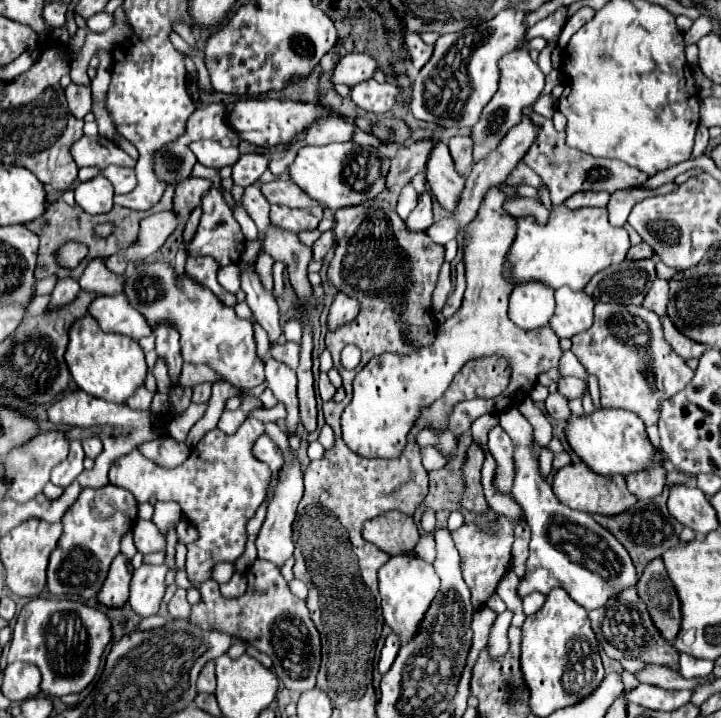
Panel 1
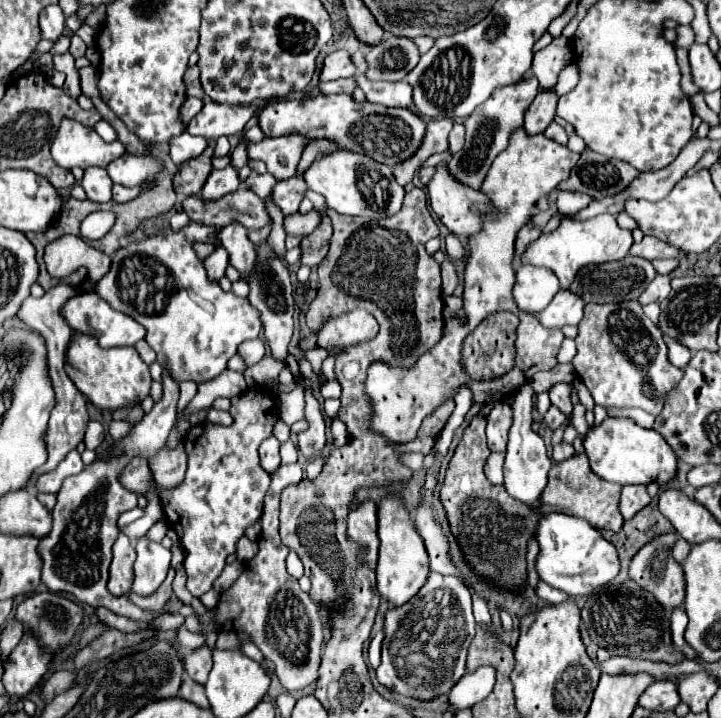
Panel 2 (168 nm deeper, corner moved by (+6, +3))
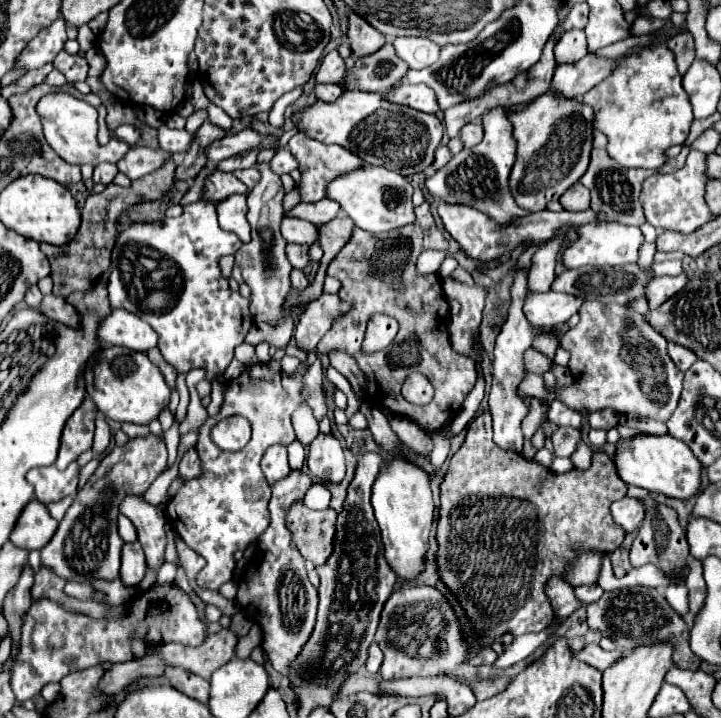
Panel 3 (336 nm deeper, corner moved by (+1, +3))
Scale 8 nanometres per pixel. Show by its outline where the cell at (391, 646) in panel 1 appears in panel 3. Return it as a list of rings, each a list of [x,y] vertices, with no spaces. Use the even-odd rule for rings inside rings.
[[[375,641],[371,643],[369,647],[369,659],[367,659],[367,669],[377,675],[379,673],[379,667],[381,667],[381,661],[383,661],[383,653],[379,649],[379,645],[375,645]]]

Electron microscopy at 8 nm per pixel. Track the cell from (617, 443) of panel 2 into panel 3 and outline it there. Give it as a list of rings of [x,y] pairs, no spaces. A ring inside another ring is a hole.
[[[637,435],[633,439],[621,439],[617,443],[613,459],[615,459],[615,469],[619,471],[619,477],[627,485],[643,487],[651,493],[663,493],[663,495],[675,497],[675,499],[689,499],[693,493],[697,493],[699,483],[701,483],[701,463],[695,459],[691,449],[683,441],[679,441],[671,435]]]

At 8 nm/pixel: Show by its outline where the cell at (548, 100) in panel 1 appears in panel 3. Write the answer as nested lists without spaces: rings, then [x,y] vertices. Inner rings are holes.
[[[571,29],[571,31],[563,33],[555,45],[555,63],[557,65],[565,65],[565,63],[571,65],[571,63],[583,59],[587,53],[589,51],[587,51],[585,33]]]

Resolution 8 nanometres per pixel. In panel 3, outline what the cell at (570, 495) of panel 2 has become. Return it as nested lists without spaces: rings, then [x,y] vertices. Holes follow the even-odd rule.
[[[481,413],[477,417],[473,417],[473,421],[467,427],[467,437],[465,443],[461,445],[461,449],[451,457],[449,463],[449,471],[441,483],[441,507],[439,507],[439,525],[437,525],[437,541],[439,541],[439,553],[437,553],[437,565],[439,565],[439,575],[445,581],[445,585],[451,589],[451,593],[457,595],[457,601],[461,603],[461,607],[465,609],[465,613],[469,615],[469,619],[473,619],[475,623],[475,631],[487,637],[499,637],[503,633],[511,633],[511,635],[525,635],[525,633],[539,633],[545,627],[549,627],[553,623],[553,609],[551,603],[545,595],[545,583],[551,575],[561,575],[565,561],[571,559],[579,547],[583,549],[601,549],[601,551],[615,551],[621,543],[623,543],[623,529],[619,529],[619,525],[615,525],[609,505],[621,497],[627,495],[627,485],[619,479],[613,461],[609,455],[605,455],[603,451],[595,451],[593,459],[591,459],[591,467],[581,471],[581,469],[571,469],[567,473],[555,475],[551,473],[547,467],[539,465],[536,461],[527,461],[523,459],[519,453],[513,451],[503,451],[499,449],[492,439],[492,416],[491,413]]]

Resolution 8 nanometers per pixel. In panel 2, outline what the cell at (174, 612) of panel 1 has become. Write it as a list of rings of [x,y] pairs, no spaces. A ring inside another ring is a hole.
[[[180,563],[178,569],[176,569],[176,577],[174,577],[174,595],[176,595],[182,603],[192,605],[192,607],[198,611],[198,615],[204,615],[204,613],[208,611],[208,607],[204,607],[202,601],[200,601],[198,597],[194,597],[194,595],[186,589],[186,571],[184,571],[182,563]]]

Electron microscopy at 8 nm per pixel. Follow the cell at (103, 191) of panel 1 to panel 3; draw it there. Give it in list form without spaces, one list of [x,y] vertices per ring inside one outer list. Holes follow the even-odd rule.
[[[101,163],[95,167],[93,181],[101,183],[101,185],[109,185],[109,183],[113,183],[115,175],[117,175],[117,167],[113,163]]]

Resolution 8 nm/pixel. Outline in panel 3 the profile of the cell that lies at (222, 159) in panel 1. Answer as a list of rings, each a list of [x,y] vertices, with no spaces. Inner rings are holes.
[[[161,125],[159,129],[159,145],[163,151],[169,151],[173,155],[183,155],[191,147],[191,137],[193,133],[185,129],[169,129],[167,125]]]

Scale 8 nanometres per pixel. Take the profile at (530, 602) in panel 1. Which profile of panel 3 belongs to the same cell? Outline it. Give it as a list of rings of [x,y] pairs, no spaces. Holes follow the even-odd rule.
[[[587,585],[587,587],[575,587],[575,597],[577,597],[581,603],[585,603],[585,605],[597,601],[601,595],[603,595],[603,589],[601,589],[599,585],[595,585],[595,587],[593,587],[593,585]]]

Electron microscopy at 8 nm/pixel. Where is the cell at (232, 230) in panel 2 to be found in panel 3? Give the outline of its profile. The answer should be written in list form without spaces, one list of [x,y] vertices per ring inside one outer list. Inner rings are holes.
[[[229,197],[229,199],[221,201],[221,203],[217,203],[217,215],[219,215],[221,229],[233,231],[235,235],[239,235],[239,239],[243,243],[251,241],[249,223],[245,219],[245,213],[247,213],[245,197]]]

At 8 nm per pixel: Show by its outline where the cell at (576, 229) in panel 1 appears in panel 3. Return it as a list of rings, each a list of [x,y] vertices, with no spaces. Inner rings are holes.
[[[599,221],[599,223],[587,223],[577,229],[577,239],[567,243],[563,247],[563,267],[565,269],[581,269],[585,265],[593,267],[619,267],[625,263],[637,261],[637,251],[643,243],[643,233],[639,227],[629,227],[629,225],[619,225],[611,221]]]

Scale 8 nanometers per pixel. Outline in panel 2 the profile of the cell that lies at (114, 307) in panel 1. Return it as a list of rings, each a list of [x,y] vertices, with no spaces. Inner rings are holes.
[[[80,293],[74,295],[70,301],[64,303],[64,307],[60,309],[62,317],[66,319],[66,323],[70,325],[70,329],[74,333],[84,333],[84,335],[92,335],[100,341],[102,347],[126,347],[126,345],[136,345],[140,339],[144,339],[146,329],[142,329],[142,325],[138,325],[132,317],[126,317],[124,313],[118,313],[116,309],[112,309],[106,301],[102,301],[102,297],[98,297],[96,293]]]

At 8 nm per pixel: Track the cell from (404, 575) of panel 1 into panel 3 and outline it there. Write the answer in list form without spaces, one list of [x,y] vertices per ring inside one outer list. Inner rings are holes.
[[[395,457],[389,461],[373,487],[373,509],[381,529],[381,539],[385,545],[385,559],[401,579],[413,581],[425,571],[425,553],[429,549],[429,531],[433,525],[433,499],[431,499],[431,479],[425,471]]]

